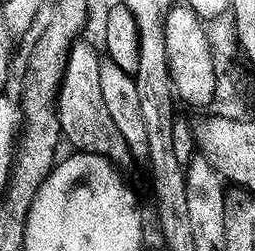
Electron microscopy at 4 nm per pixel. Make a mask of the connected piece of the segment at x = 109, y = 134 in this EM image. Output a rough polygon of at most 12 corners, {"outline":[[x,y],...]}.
{"outline":[[89,42],[71,46],[59,84],[62,136],[78,152],[128,156]]}

